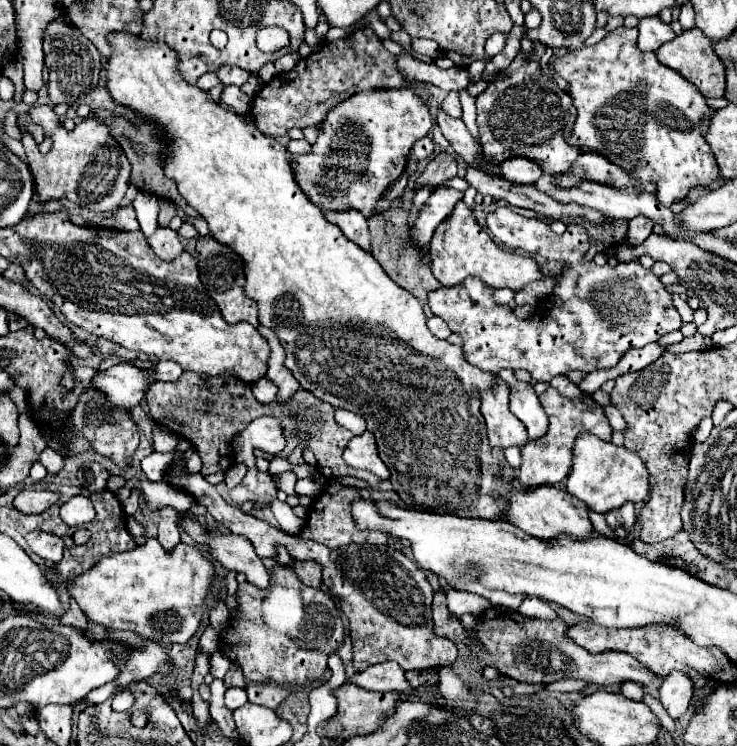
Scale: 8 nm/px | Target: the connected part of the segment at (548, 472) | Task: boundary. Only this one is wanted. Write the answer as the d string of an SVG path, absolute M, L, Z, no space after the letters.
M548 388L542 396L540 396L542 408L548 414L550 426L548 432L542 438L536 440L528 440L528 444L522 448L522 466L520 466L520 474L518 474L518 482L524 490L530 488L538 488L538 486L556 486L560 482L566 480L566 476L572 470L572 450L574 450L574 440L584 434L596 434L598 438L610 442L612 440L612 426L608 424L608 418L602 410L602 406L594 404L594 406L586 406L580 400L574 398L566 398L562 394L558 394L558 390Z

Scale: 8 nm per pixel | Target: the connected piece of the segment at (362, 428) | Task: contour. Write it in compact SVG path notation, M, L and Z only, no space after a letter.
M336 410L336 422L344 428L348 428L354 436L364 434L366 432L366 422L362 418L358 418L356 414L348 412L348 410Z

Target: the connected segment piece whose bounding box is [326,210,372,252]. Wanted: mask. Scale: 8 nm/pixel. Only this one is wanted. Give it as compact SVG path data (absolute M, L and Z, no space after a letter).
M348 210L344 214L326 214L326 218L330 222L334 222L336 226L340 226L342 234L348 240L352 240L354 244L358 244L362 250L372 252L368 222L366 222L366 218L362 214L356 214L356 210Z

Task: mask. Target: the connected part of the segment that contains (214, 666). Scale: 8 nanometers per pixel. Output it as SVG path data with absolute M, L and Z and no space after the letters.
M219 650L211 655L210 664L210 674L215 676L215 678L222 679L228 672L232 662L228 660L228 658L226 658L226 656L224 656L224 654L222 654L222 652Z

